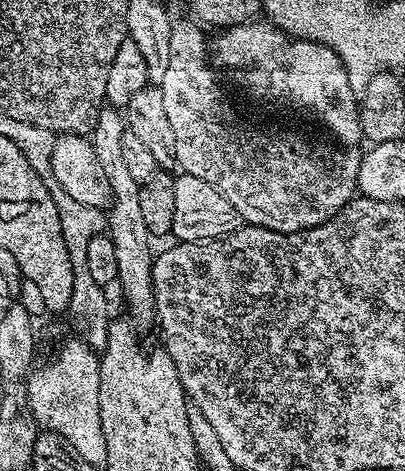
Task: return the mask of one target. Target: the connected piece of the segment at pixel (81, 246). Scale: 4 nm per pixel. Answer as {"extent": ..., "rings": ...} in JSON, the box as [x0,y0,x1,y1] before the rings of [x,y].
{"extent":[23,124,106,286],"rings":[[[24,124],[23,132],[25,132],[23,149],[27,156],[27,162],[31,164],[31,168],[35,168],[35,172],[43,180],[43,184],[47,184],[47,188],[51,192],[51,200],[55,200],[55,204],[59,208],[63,240],[65,241],[67,252],[71,256],[73,282],[85,282],[85,286],[89,286],[91,272],[87,272],[87,244],[91,244],[91,240],[98,237],[106,229],[106,211],[99,206],[79,204],[79,200],[74,200],[73,197],[67,196],[67,192],[63,192],[63,188],[55,180],[55,172],[51,168],[51,152],[53,151],[53,143],[55,141],[54,131],[47,128],[39,128],[35,124]]]}

